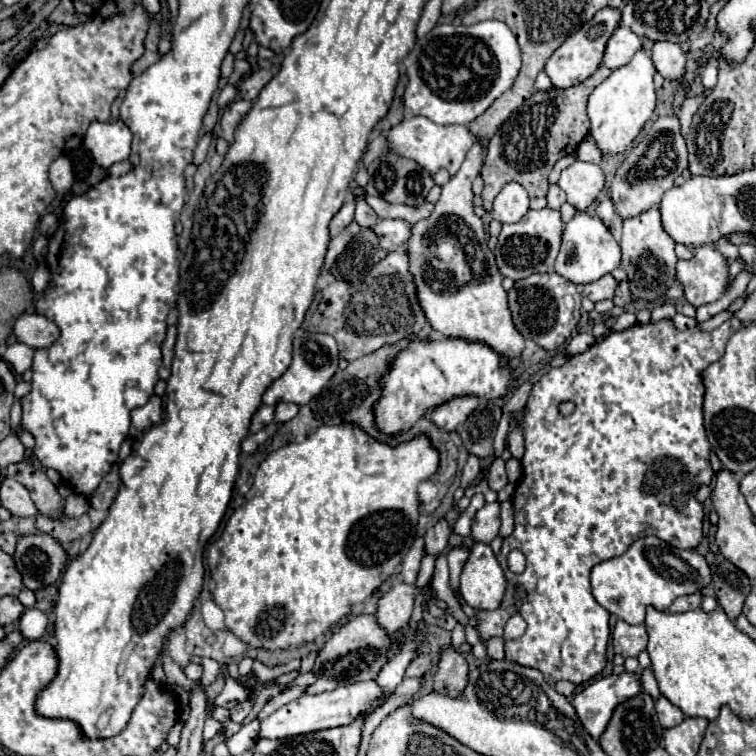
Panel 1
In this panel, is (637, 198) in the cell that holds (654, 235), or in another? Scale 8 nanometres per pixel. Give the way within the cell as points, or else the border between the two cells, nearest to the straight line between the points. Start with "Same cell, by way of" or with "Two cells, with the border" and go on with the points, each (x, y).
Two cells, with the border (625, 220), (636, 215), (640, 215), (640, 213), (648, 211), (648, 209), (651, 209), (653, 206), (659, 206)

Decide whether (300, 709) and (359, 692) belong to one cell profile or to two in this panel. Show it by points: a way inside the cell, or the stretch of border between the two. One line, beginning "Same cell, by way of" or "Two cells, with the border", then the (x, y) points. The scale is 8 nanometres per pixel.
Same cell, by way of (326, 710)

